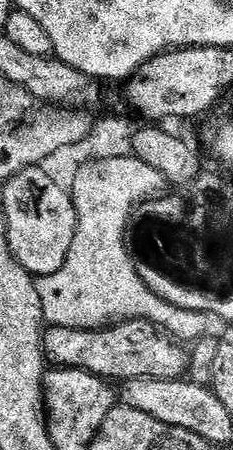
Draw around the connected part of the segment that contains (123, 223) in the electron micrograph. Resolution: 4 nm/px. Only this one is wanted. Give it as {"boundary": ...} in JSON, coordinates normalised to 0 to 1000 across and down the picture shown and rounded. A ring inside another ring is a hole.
{"boundary":[[[567,344],[494,353],[382,358],[318,396],[305,427],[326,469],[322,527],[309,531],[292,576],[270,593],[215,613],[172,618],[163,647],[185,673],[189,709],[219,727],[262,724],[305,733],[433,733],[459,724],[549,711],[584,696],[579,678],[639,669],[622,633],[579,598],[571,569],[536,536],[545,496],[601,451],[700,438],[730,427],[734,409],[717,393],[661,364],[631,364]]]}

